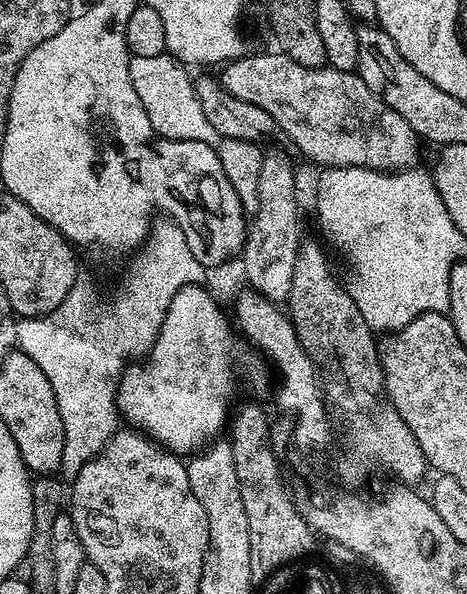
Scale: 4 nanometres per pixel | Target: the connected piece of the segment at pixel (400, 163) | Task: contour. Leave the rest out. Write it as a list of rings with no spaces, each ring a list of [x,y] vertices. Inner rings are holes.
[[[278,51],[244,55],[224,69],[223,88],[237,99],[264,109],[281,133],[283,129],[284,135],[319,167],[402,171],[418,162],[421,138],[393,107],[365,87],[358,72],[301,67]]]

